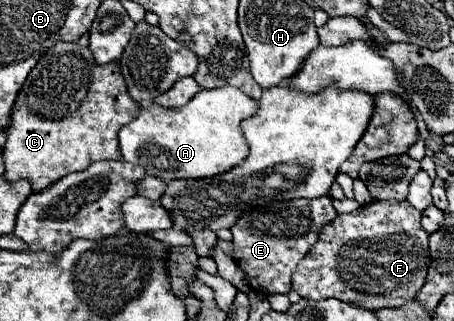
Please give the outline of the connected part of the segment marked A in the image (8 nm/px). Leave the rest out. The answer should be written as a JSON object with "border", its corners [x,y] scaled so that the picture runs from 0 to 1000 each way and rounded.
{"border":[[[520,271],[441,283],[396,340],[357,340],[330,327],[264,402],[264,477],[278,502],[317,520],[335,551],[379,558],[458,558],[511,533],[546,489],[546,445],[529,383],[564,358],[568,315]]]}

